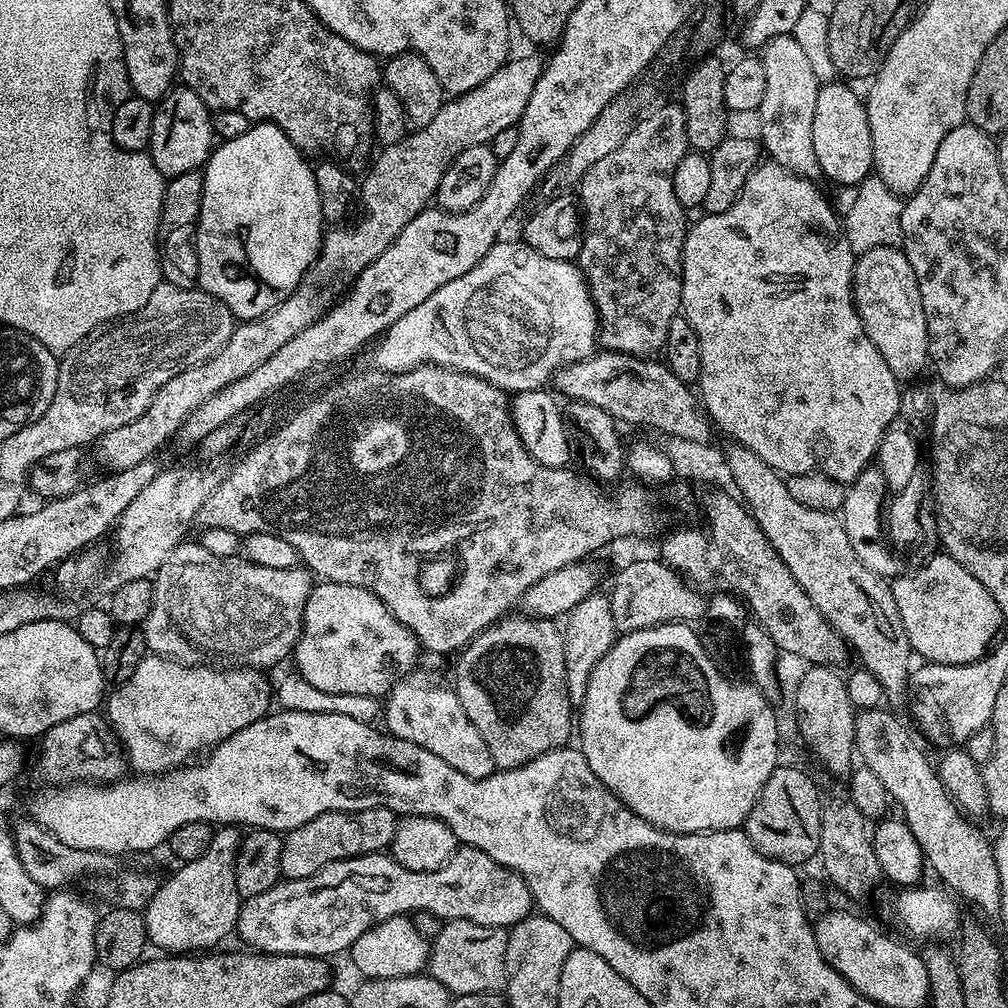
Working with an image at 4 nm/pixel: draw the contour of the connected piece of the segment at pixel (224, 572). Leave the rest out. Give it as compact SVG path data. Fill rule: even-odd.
M185 542L178 545L162 562L162 566L155 574L152 589L154 602L150 606L150 614L142 625L144 637L148 643L148 652L157 656L167 656L170 660L177 660L180 664L194 664L210 668L254 668L269 670L275 664L280 664L284 659L293 655L296 643L300 641L300 630L304 627L304 611L308 602L308 595L314 587L314 576L307 567L297 566L286 570L270 570L270 566L258 566L254 562L245 560L239 555L218 558L218 554L210 554L210 550L203 548L199 542Z

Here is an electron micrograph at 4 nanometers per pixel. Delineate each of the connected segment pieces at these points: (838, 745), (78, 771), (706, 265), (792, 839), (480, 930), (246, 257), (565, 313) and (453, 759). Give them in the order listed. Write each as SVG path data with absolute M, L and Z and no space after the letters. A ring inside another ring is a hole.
M812 666L808 673L796 684L796 724L800 727L800 736L808 743L810 751L816 755L816 760L832 776L847 777L854 767L856 752L856 717L857 709L852 707L850 694L846 694L845 677L839 676L836 668Z
M99 711L78 714L58 722L42 737L44 764L53 768L64 782L115 782L125 779L129 771L128 753L124 751L119 736L108 722L107 715Z
M761 162L746 178L736 201L726 210L701 215L701 220L689 227L684 239L682 254L682 315L694 326L698 334L698 346L702 346L702 370L698 381L698 396L711 423L720 428L735 443L754 450L766 466L781 476L807 476L819 473L842 485L849 485L858 478L863 468L873 463L883 440L884 433L893 427L896 415L901 415L902 388L896 375L886 366L886 358L870 342L866 330L852 303L852 271L856 269L857 253L852 251L850 242L844 236L842 220L835 216L827 202L820 197L811 179L804 179L773 162Z
M777 766L770 778L766 778L766 786L762 786L760 797L742 825L752 845L763 856L793 866L801 866L819 853L820 792L802 769L800 766Z
M449 920L437 937L430 940L427 971L442 986L448 988L449 993L461 996L462 994L478 994L479 992L500 992L508 987L506 974L506 942L508 929L498 926L482 926L478 922L469 920Z
M256 122L253 123L250 130L246 130L246 134L217 143L213 147L212 155L208 157L207 164L202 169L204 189L202 190L200 220L196 223L196 249L198 250L198 274L200 275L198 284L203 291L221 300L232 311L233 317L237 321L243 322L258 318L262 314L274 310L286 298L290 298L290 294L295 292L296 287L299 286L301 278L308 273L308 267L320 255L326 225L322 218L322 206L318 202L316 173L313 165L311 163L308 165L304 160L307 160L305 153L296 148L294 142L290 142L290 138L286 138L286 134L282 134L282 130L278 130L278 126L267 122Z
M506 240L495 244L462 278L446 282L426 302L388 327L379 341L383 371L409 372L422 364L440 364L480 376L509 394L538 392L551 381L553 372L597 351L596 303L579 267L571 260L546 258L523 242Z
M416 679L400 680L388 693L382 712L382 720L388 723L385 724L387 731L406 742L414 742L414 746L430 750L430 754L438 754L446 766L454 766L454 770L475 780L497 771L486 738L482 738L474 722L466 718L466 710L462 710L462 702L458 702L455 691L451 687L442 688L432 680Z

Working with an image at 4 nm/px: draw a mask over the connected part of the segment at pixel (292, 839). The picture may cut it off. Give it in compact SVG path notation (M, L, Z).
M385 808L318 814L318 818L298 826L283 837L280 875L286 880L310 878L327 864L355 856L368 856L372 852L383 853L391 845L397 823L397 813Z

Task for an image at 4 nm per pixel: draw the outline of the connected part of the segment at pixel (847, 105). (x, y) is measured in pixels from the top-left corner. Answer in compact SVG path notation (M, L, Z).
M824 82L817 90L814 104L813 144L814 154L823 175L836 184L861 184L873 171L872 139L865 101L844 82Z

